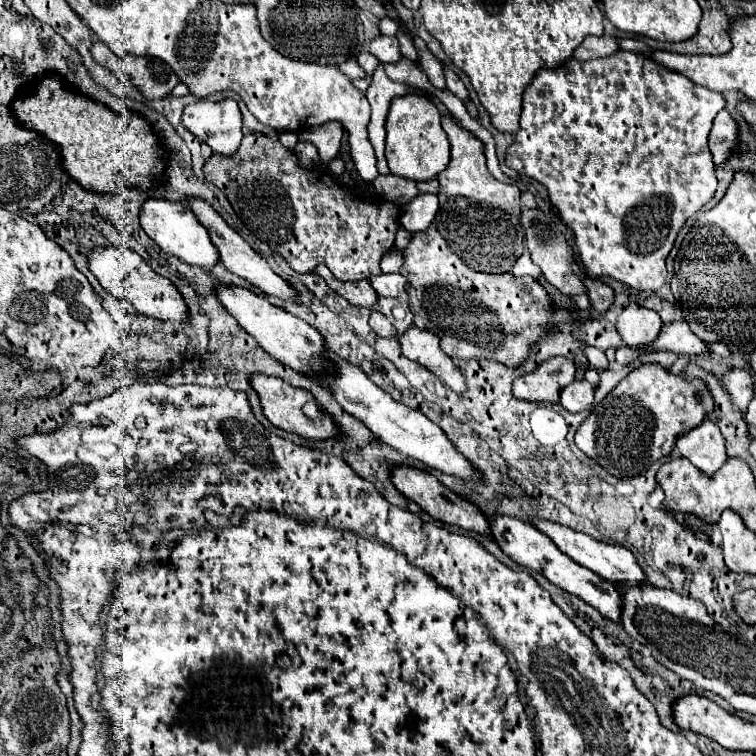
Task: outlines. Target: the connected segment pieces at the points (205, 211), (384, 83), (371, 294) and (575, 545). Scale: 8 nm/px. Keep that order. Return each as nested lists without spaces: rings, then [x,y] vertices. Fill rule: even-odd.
[[[187,197],[185,201],[187,201],[187,207],[191,207],[191,211],[197,215],[197,221],[203,223],[203,227],[207,227],[207,231],[209,231],[209,235],[211,235],[211,239],[213,239],[213,245],[215,245],[217,251],[219,251],[221,263],[223,263],[231,273],[247,279],[251,285],[259,287],[259,289],[261,289],[263,293],[267,293],[267,295],[275,295],[275,297],[281,297],[281,299],[293,299],[293,297],[297,297],[297,291],[295,291],[293,287],[289,287],[289,283],[287,283],[285,279],[281,279],[279,275],[275,275],[275,273],[271,271],[271,267],[267,265],[267,261],[265,261],[259,253],[255,253],[255,251],[243,241],[243,237],[241,237],[239,233],[235,233],[235,231],[223,221],[223,217],[221,217],[209,203],[205,203],[205,201],[199,199],[199,197]]]
[[[383,63],[373,73],[373,81],[367,89],[367,99],[371,103],[371,123],[369,123],[369,141],[375,147],[377,169],[381,175],[389,175],[389,167],[385,161],[385,119],[389,111],[389,103],[393,97],[403,97],[407,93],[425,93],[419,87],[407,83],[395,83],[385,75]]]
[[[319,265],[315,269],[315,273],[321,275],[333,291],[337,291],[341,297],[345,297],[349,303],[353,303],[357,307],[371,309],[375,305],[375,301],[377,301],[377,293],[367,283],[367,279],[361,279],[361,281],[341,281],[341,279],[333,277],[333,273],[325,265]]]
[[[533,517],[531,519],[531,525],[537,527],[539,531],[543,531],[565,555],[569,555],[575,563],[591,569],[593,573],[597,573],[601,579],[607,579],[607,581],[623,581],[627,585],[639,585],[645,581],[645,573],[641,571],[641,567],[637,565],[635,561],[635,555],[621,547],[621,545],[611,545],[611,543],[603,543],[603,541],[597,541],[585,533],[577,533],[573,531],[571,527],[565,527],[561,523],[555,523],[555,521],[547,521],[547,519],[541,519],[541,517]]]

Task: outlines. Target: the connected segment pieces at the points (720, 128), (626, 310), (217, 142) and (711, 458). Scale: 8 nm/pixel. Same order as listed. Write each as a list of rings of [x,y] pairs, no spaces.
[[[721,111],[715,117],[715,123],[709,135],[709,149],[713,153],[715,165],[723,163],[735,145],[737,145],[737,123],[731,119],[727,111]]]
[[[627,303],[617,317],[617,331],[629,347],[641,347],[655,341],[661,325],[661,317],[639,303]]]
[[[195,101],[183,109],[181,123],[199,141],[207,143],[213,153],[233,155],[243,139],[241,111],[237,101]]]
[[[705,419],[699,427],[681,435],[677,449],[705,475],[713,475],[727,461],[725,439],[711,419]]]

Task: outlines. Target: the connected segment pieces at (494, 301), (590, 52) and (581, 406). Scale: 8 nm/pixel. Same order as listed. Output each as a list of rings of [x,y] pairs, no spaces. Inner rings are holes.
[[[429,227],[427,231],[421,231],[411,237],[411,243],[403,249],[403,267],[401,275],[407,279],[407,295],[409,295],[409,309],[415,317],[415,325],[427,331],[433,331],[441,339],[441,349],[449,357],[457,359],[495,359],[499,363],[505,363],[509,367],[521,365],[523,359],[527,359],[531,345],[545,337],[545,325],[551,323],[551,317],[555,315],[555,307],[537,281],[531,277],[519,277],[519,281],[511,273],[503,275],[485,275],[469,269],[445,243],[445,239],[439,235],[435,227]]]
[[[587,37],[577,49],[575,49],[575,59],[587,61],[587,59],[597,59],[597,57],[611,57],[619,51],[617,37]]]
[[[573,381],[569,387],[561,389],[561,399],[559,403],[569,411],[569,413],[579,413],[585,411],[593,405],[593,393],[595,387],[589,381]]]

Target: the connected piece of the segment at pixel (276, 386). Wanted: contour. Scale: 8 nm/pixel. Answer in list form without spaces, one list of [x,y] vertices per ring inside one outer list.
[[[253,373],[249,375],[249,385],[257,391],[257,397],[261,401],[261,409],[263,409],[263,415],[279,429],[285,429],[285,431],[291,431],[291,433],[297,433],[297,435],[303,435],[307,439],[329,439],[331,435],[337,435],[337,427],[335,423],[321,415],[319,419],[311,419],[303,413],[303,405],[313,401],[311,393],[305,391],[305,389],[297,389],[297,387],[291,387],[289,383],[285,383],[283,379],[277,379],[277,377],[267,377],[267,375],[261,375],[261,373]]]

